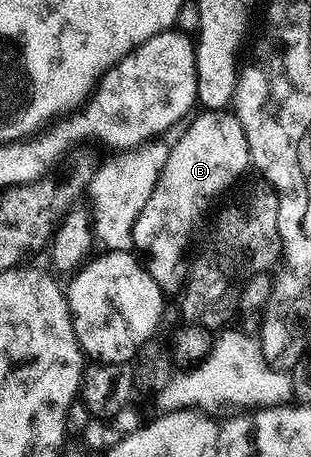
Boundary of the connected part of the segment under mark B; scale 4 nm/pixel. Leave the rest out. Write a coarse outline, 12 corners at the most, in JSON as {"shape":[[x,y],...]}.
{"shape":[[235,113],[198,114],[171,143],[133,226],[168,296],[186,282],[188,231],[250,170]]}

